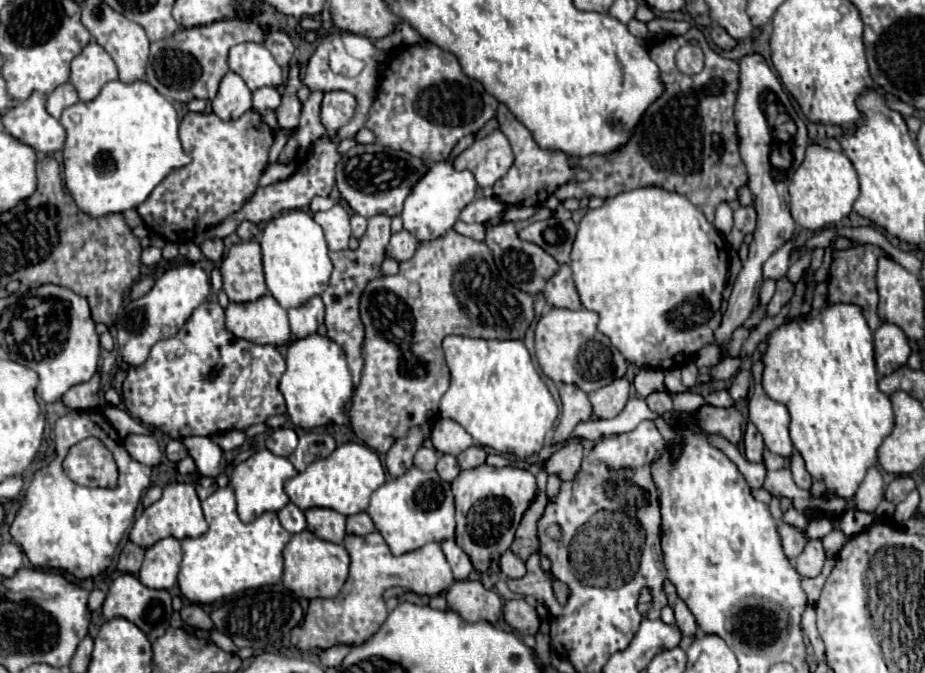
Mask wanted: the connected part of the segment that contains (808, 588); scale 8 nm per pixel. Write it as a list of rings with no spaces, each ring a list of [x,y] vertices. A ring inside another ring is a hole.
[[[826,559],[824,571],[822,571],[818,577],[812,577],[812,579],[806,577],[806,579],[802,579],[802,589],[804,589],[806,597],[808,597],[808,605],[814,605],[814,603],[818,601],[820,591],[822,591],[822,587],[824,587],[824,583],[826,583],[832,567],[834,567],[834,559]]]

